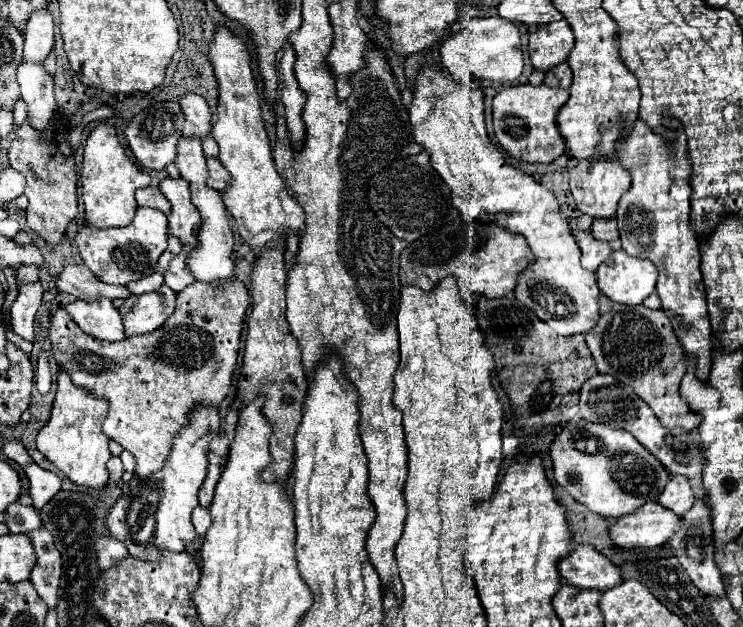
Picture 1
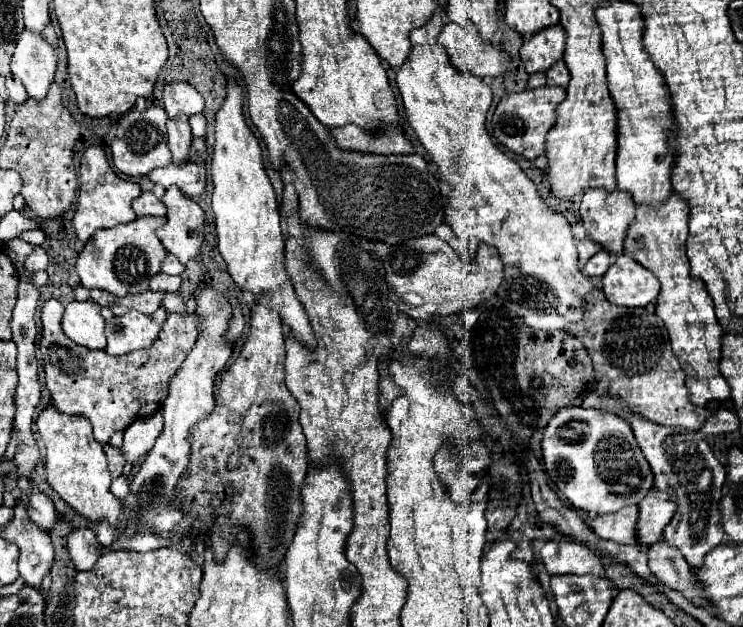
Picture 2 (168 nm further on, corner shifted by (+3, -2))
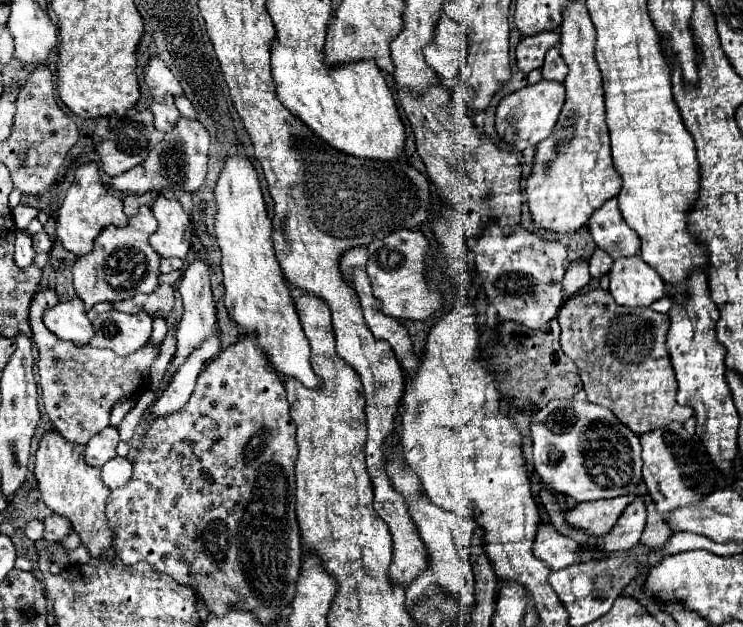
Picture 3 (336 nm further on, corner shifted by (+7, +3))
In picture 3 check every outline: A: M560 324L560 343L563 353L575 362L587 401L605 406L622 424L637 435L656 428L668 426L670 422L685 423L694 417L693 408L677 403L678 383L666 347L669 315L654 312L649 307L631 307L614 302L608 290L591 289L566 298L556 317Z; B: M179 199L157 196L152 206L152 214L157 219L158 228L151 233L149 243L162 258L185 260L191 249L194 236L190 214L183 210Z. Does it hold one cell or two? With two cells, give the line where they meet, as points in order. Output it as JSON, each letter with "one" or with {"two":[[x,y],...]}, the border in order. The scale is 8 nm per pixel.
{"A":"one","B":"one"}

